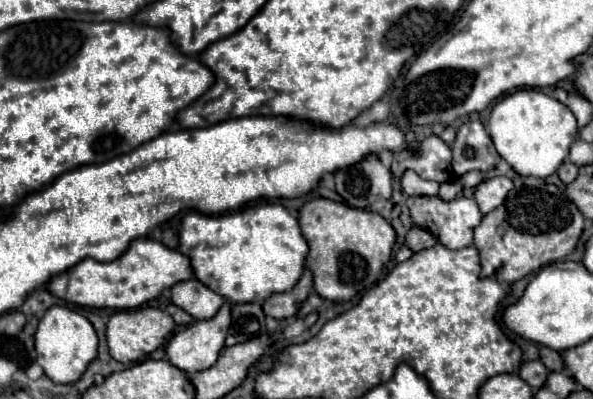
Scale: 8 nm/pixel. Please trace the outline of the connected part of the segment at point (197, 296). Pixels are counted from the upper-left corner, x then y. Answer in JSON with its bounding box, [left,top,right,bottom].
[171,279,225,319]

